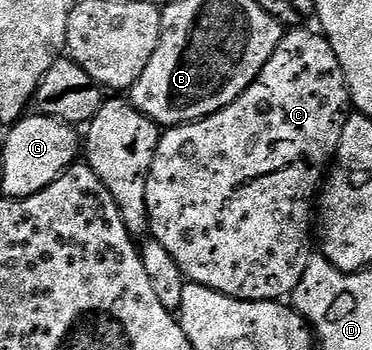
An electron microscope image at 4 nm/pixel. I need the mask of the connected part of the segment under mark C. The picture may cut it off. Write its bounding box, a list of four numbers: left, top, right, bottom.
[146,26,353,302]

